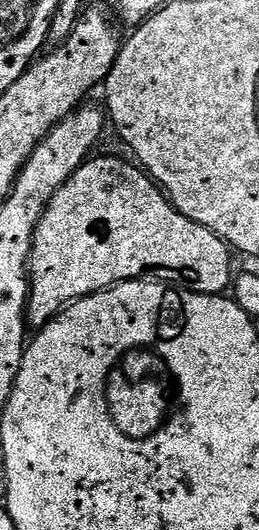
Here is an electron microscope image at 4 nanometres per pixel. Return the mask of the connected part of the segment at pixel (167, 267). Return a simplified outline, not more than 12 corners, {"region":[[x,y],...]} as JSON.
{"region":[[131,160],[34,231],[26,321],[123,281],[227,294],[234,253]]}

